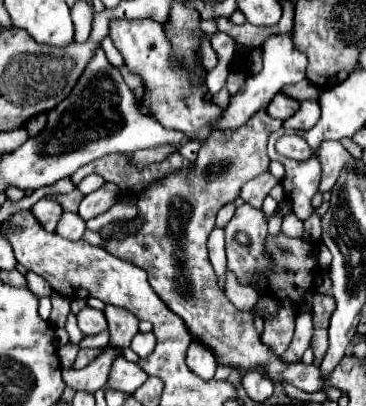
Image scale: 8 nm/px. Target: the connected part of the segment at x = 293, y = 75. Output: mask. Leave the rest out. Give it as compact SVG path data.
M290 35L270 37L262 49L264 49L264 69L258 75L248 77L242 93L232 95L228 109L222 115L222 121L218 121L218 125L214 125L216 129L236 129L236 127L244 125L250 119L250 115L254 115L258 109L262 109L282 89L282 85L294 85L294 83L306 79L306 55L298 53L294 49Z

